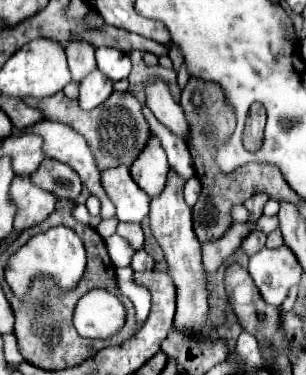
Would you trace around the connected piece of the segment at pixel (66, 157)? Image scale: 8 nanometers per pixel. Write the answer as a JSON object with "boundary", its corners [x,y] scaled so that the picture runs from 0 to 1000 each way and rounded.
{"boundary":[[[131,323],[131,328],[118,328],[118,333],[92,339],[92,344],[78,344],[78,349],[118,355],[118,360],[131,360],[131,365],[144,371],[144,408],[150,408],[150,419],[183,424],[183,429],[203,429],[203,435],[229,440],[229,445],[255,461],[255,472],[268,477],[268,493],[294,509],[294,520],[307,520],[307,525],[327,531],[327,541],[333,541],[333,579],[340,579],[340,584],[359,584],[359,579],[379,573],[373,547],[366,547],[366,536],[353,531],[353,520],[346,520],[346,509],[340,509],[340,499],[333,499],[333,483],[327,483],[333,456],[320,451],[320,440],[314,440],[314,429],[307,429],[307,419],[301,419],[301,403],[288,397],[288,381],[275,376],[275,365],[261,365],[229,333],[183,328],[183,323]]]}

